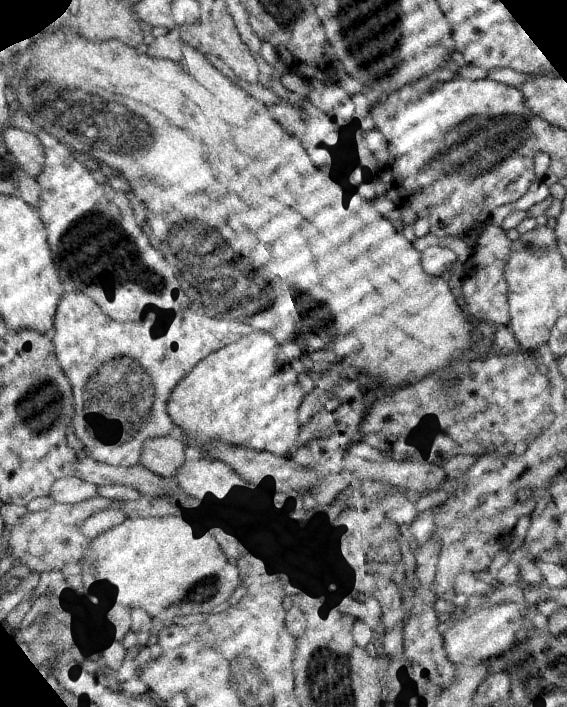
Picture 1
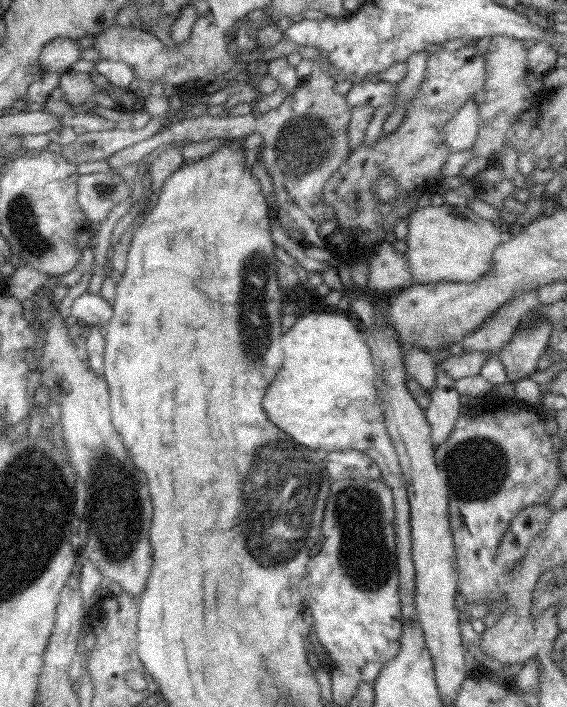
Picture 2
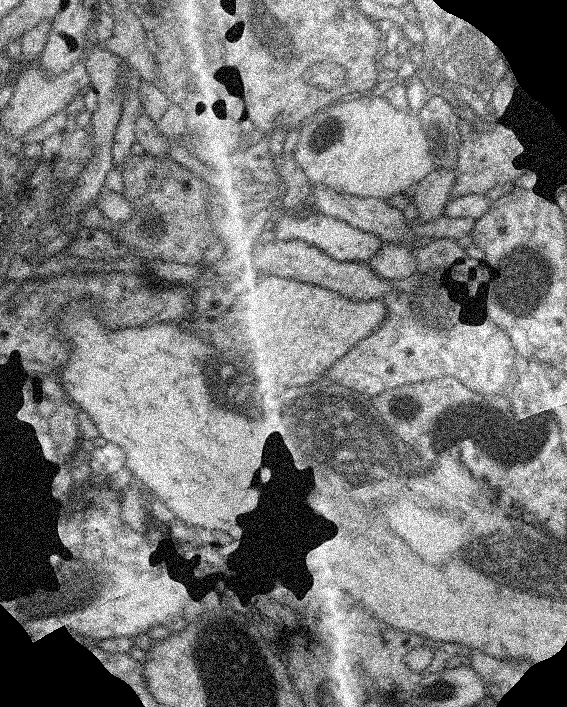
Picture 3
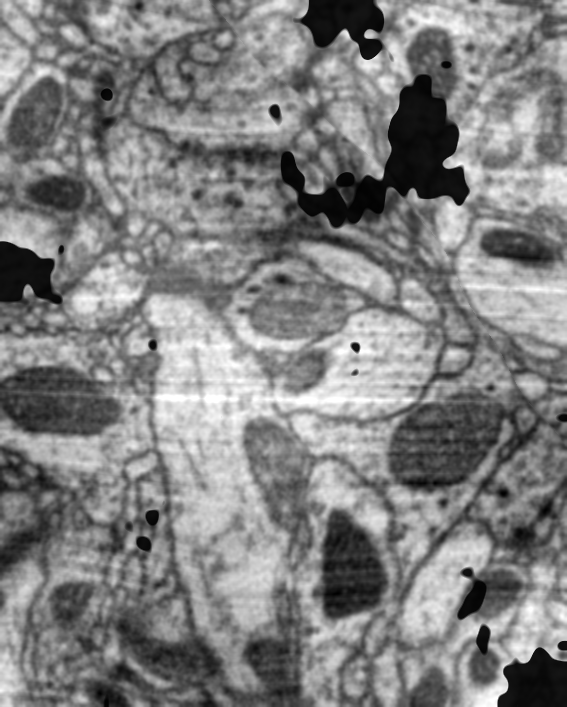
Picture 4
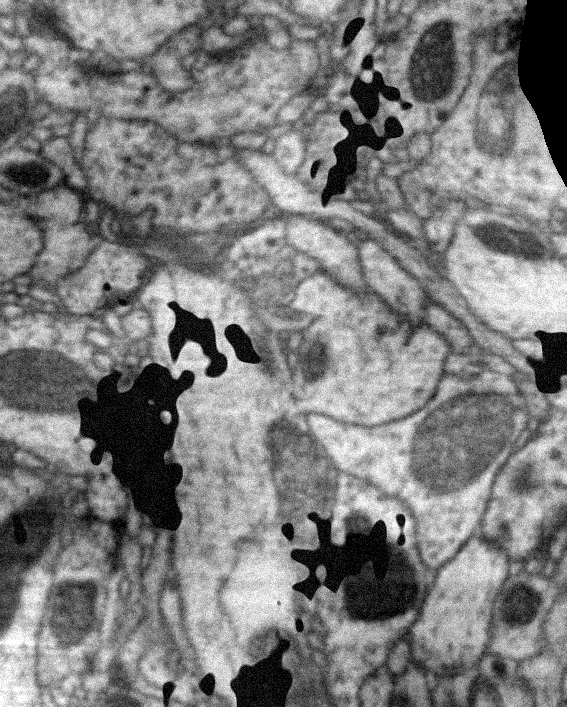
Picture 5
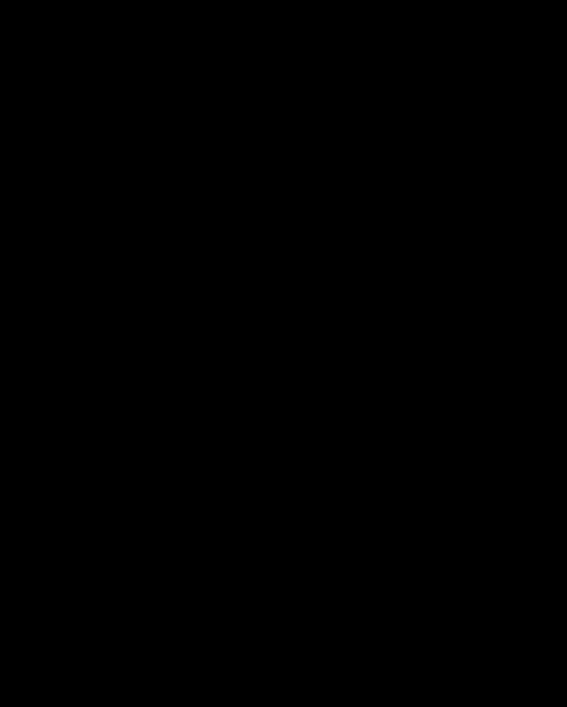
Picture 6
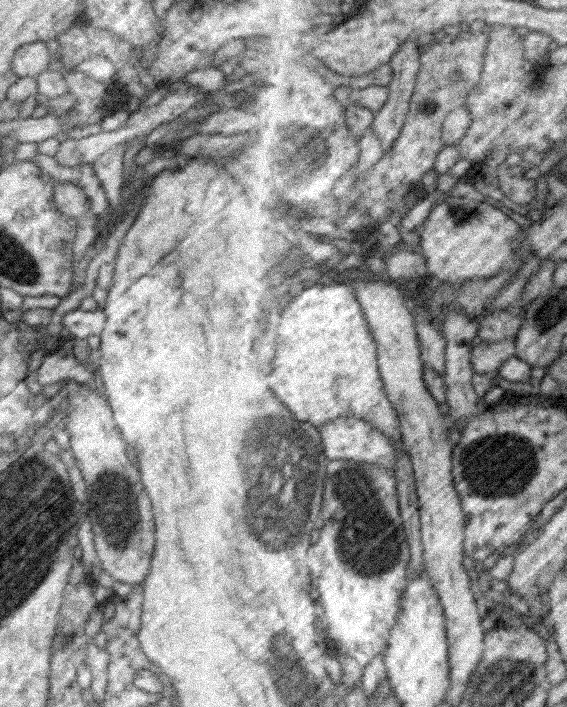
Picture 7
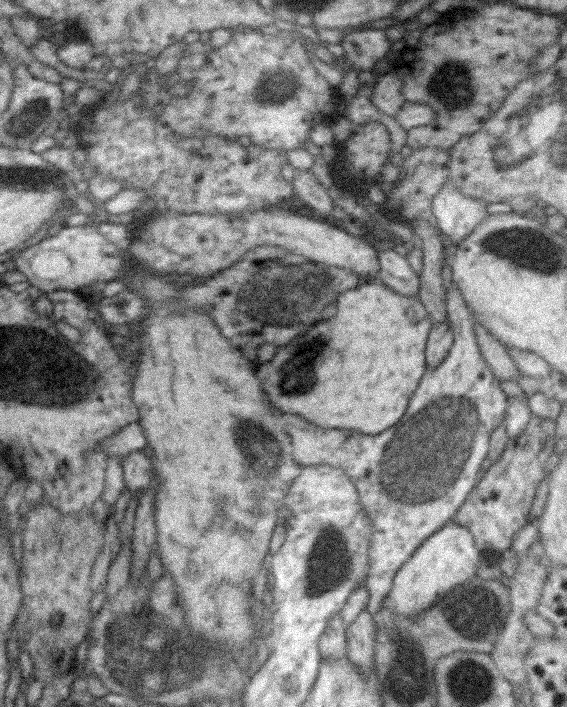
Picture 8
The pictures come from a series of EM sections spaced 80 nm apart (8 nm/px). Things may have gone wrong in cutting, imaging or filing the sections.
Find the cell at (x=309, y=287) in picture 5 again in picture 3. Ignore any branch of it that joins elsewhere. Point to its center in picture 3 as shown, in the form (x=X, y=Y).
(x=305, y=331)

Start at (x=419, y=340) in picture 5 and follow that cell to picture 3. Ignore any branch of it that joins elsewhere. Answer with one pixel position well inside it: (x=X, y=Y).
(x=394, y=263)

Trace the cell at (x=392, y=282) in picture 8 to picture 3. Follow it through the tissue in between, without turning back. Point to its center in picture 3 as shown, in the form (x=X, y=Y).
(x=342, y=242)

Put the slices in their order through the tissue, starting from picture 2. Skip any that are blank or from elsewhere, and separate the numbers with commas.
2, 7, 3, 1, 5, 4, 8

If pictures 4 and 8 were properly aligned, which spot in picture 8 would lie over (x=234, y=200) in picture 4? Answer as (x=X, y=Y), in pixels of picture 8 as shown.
(x=230, y=187)

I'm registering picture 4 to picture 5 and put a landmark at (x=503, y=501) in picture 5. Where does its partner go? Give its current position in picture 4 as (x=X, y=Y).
(x=487, y=496)

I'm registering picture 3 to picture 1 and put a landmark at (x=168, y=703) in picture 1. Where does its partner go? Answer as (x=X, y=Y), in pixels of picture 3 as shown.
(x=361, y=10)

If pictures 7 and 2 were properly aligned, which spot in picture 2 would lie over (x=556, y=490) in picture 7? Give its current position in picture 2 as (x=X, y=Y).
(x=530, y=504)

